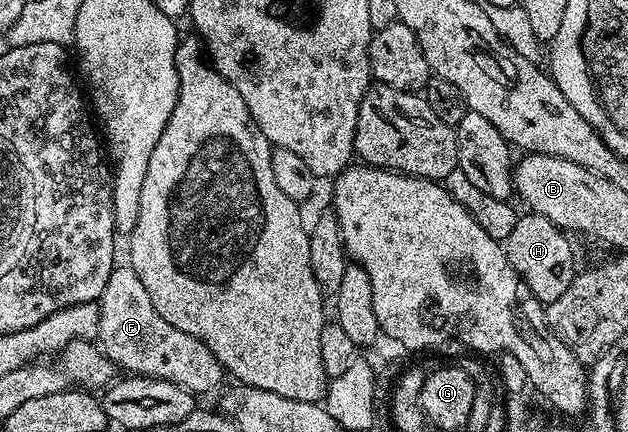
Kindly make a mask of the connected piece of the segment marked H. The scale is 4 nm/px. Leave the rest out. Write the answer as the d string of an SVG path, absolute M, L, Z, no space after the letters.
M531 211L524 213L517 218L512 233L504 242L506 258L531 295L547 307L560 298L568 287L572 287L576 276L574 249L570 246L571 238L556 223L542 214Z

